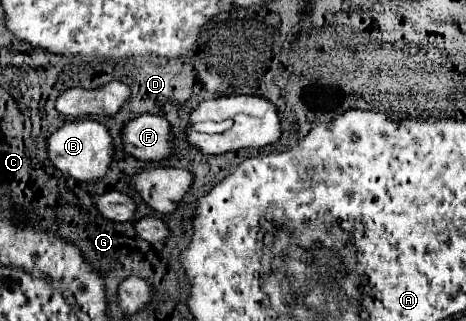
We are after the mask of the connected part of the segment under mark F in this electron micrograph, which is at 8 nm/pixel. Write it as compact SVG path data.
M144 113L122 127L122 147L128 155L142 161L162 161L172 155L170 123L160 115Z

